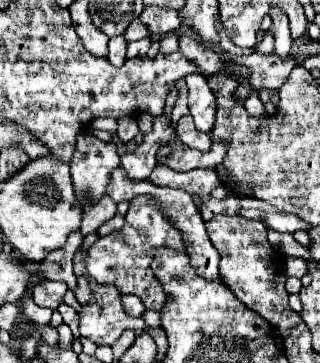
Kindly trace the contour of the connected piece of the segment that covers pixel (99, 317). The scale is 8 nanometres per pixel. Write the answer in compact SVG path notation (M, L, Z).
M79 246L79 250L75 252L75 260L73 260L75 274L85 276L87 282L89 282L89 286L91 286L91 290L93 290L93 300L89 304L83 304L81 310L77 312L79 314L79 332L81 332L81 338L89 338L95 344L113 346L113 342L123 334L123 330L135 330L137 334L143 334L145 332L145 322L141 318L129 318L123 312L119 290L113 284L99 284L91 276L87 276L87 262L85 262L85 258L87 258L87 250L83 250L83 246Z

